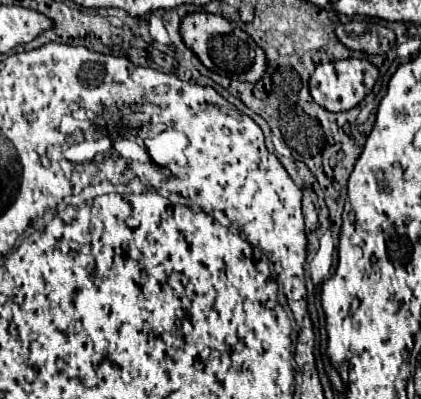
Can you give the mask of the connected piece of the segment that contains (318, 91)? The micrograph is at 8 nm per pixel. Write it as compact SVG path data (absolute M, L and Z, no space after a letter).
M350 57L344 61L320 63L310 77L310 95L320 107L328 111L348 111L356 107L374 89L376 79L378 79L378 69L366 59Z

